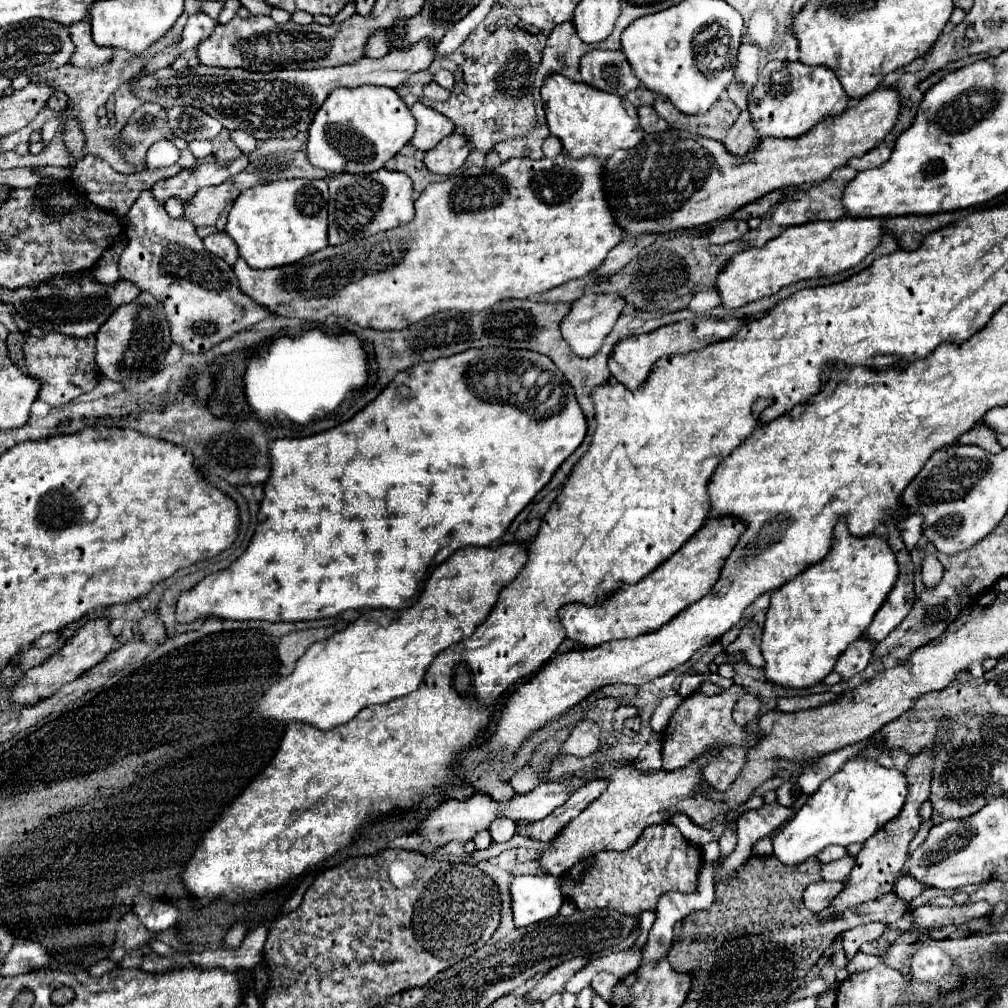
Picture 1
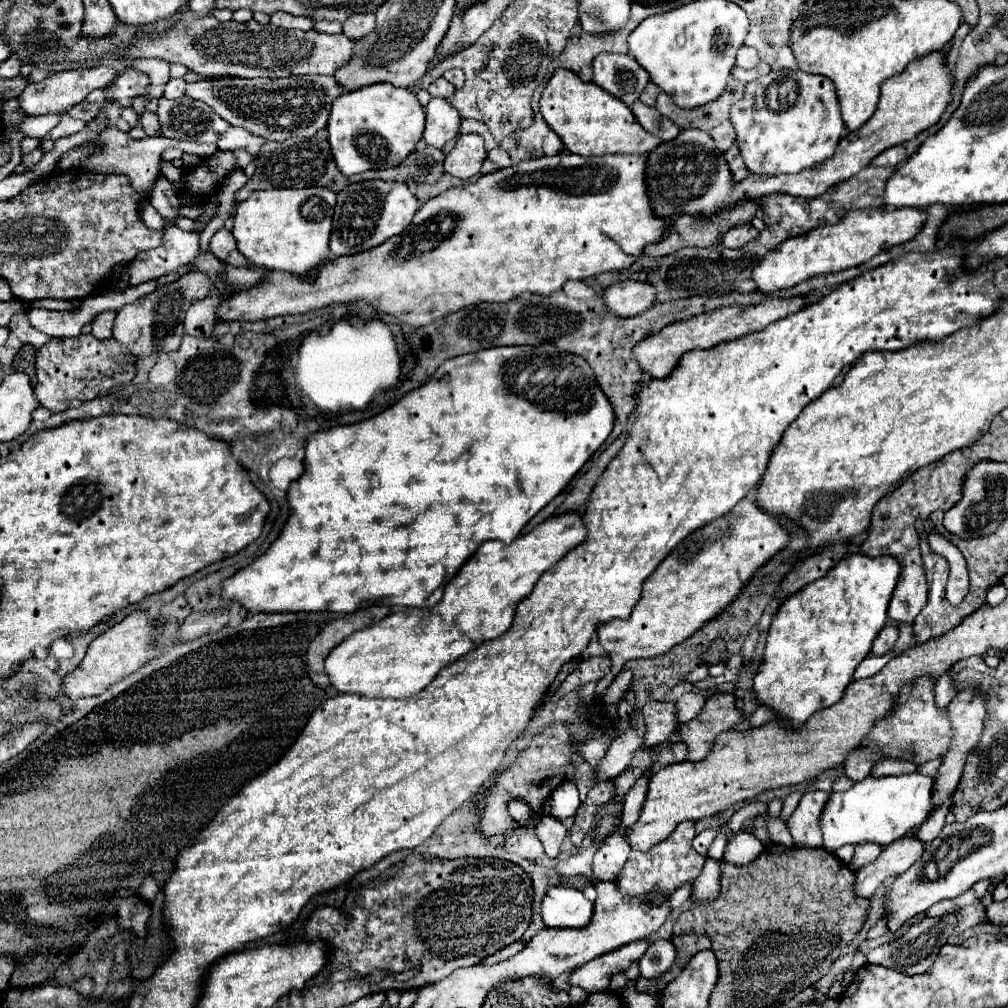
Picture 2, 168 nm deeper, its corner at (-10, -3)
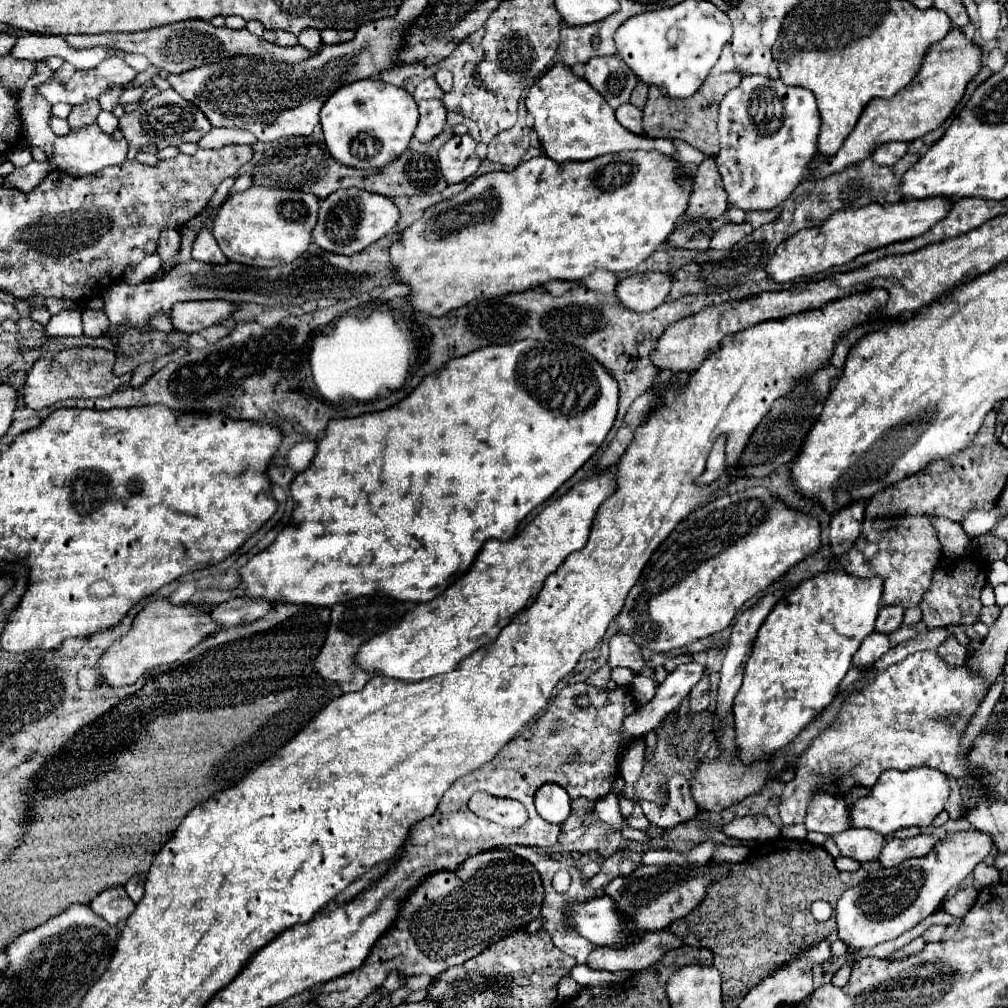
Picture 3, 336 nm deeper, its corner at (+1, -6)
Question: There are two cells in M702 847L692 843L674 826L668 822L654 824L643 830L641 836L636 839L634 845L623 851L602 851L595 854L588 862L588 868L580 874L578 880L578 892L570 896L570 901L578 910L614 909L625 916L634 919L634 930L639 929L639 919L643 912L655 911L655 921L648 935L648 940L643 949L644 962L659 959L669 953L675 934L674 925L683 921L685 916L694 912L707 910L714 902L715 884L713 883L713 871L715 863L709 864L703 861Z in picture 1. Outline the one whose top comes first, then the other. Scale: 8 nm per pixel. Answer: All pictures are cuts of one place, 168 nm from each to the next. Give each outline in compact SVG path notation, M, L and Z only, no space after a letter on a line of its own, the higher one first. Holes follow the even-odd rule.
M668 822L654 824L643 830L634 845L623 851L602 851L588 862L588 868L580 874L578 892L570 896L570 901L578 910L614 909L634 919L634 930L639 929L639 919L643 912L656 911L661 896L668 892L693 894L698 887L703 857L702 847L692 843Z
M703 861L698 877L698 887L693 894L673 891L661 896L655 911L656 918L654 924L648 935L645 948L643 949L642 963L657 960L659 957L669 953L672 943L675 941L675 934L673 932L674 925L679 921L683 921L688 914L694 911L707 910L708 907L713 904L715 897L715 884L713 883L714 868L715 863L709 864L708 862Z

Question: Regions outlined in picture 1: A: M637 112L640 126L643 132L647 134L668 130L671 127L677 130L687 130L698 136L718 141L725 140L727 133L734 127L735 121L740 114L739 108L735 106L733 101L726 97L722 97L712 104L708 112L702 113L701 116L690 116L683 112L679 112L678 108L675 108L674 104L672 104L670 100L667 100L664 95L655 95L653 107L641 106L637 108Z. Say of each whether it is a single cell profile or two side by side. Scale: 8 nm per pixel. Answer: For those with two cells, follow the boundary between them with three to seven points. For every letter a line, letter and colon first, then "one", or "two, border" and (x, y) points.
A: two, border (653, 106), (653, 109), (670, 126)

